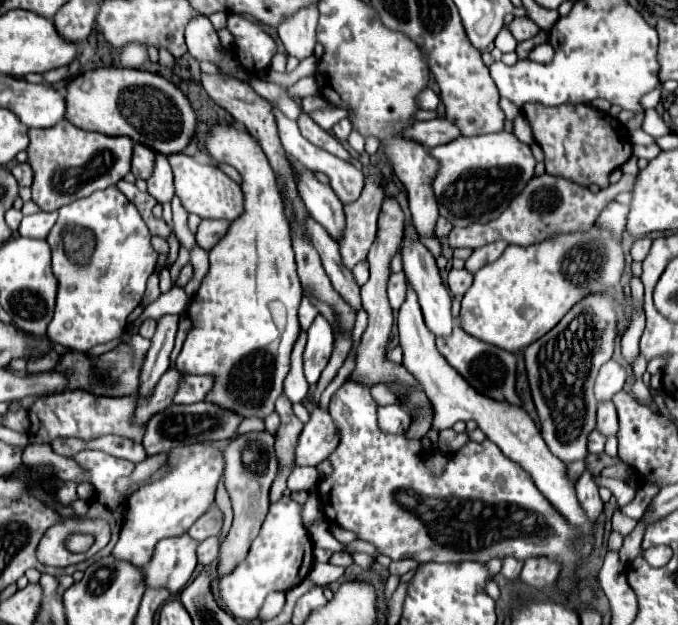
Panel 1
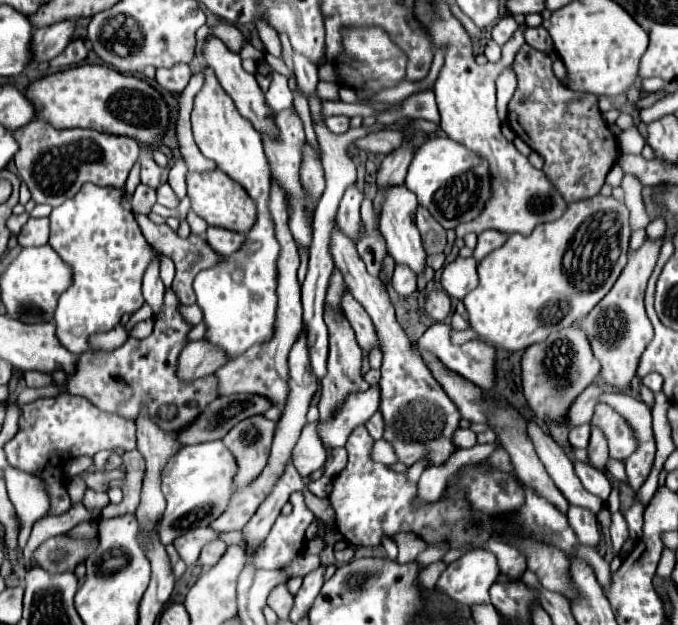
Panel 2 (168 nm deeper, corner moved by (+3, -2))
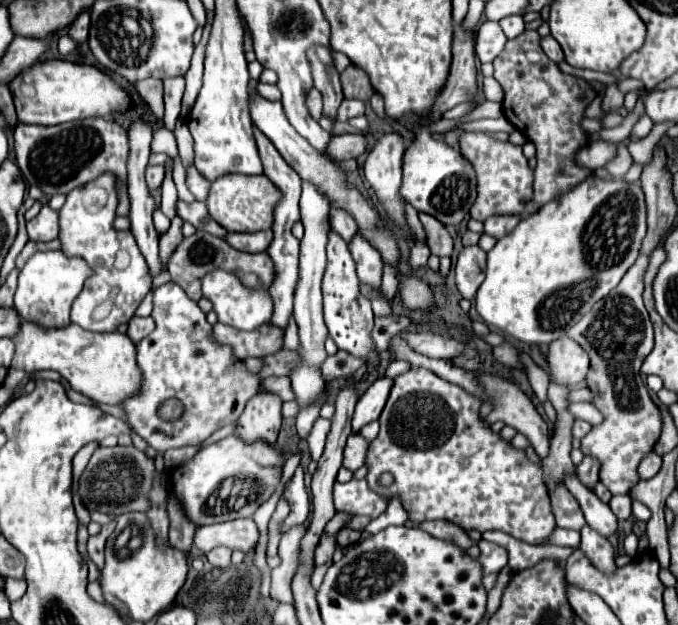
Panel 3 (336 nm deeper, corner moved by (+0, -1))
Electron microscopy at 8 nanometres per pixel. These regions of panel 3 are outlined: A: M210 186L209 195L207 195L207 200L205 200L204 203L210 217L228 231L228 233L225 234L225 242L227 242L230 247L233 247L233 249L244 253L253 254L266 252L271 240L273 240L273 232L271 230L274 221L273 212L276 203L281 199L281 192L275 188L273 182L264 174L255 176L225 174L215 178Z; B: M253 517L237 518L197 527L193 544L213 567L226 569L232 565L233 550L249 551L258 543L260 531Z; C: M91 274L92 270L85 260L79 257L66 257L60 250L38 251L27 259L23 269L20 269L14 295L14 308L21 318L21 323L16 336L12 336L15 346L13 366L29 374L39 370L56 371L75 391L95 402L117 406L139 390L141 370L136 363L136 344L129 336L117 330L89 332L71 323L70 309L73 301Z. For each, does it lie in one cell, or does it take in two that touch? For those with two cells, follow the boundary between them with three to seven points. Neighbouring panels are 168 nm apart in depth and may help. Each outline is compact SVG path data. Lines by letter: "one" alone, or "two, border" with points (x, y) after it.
A: two, border (270, 230), (249, 231), (228, 232)
B: two, border (232, 550), (226, 545), (219, 545), (209, 550), (204, 556)
C: two, border (21, 320), (29, 320), (46, 327), (58, 327), (70, 323)

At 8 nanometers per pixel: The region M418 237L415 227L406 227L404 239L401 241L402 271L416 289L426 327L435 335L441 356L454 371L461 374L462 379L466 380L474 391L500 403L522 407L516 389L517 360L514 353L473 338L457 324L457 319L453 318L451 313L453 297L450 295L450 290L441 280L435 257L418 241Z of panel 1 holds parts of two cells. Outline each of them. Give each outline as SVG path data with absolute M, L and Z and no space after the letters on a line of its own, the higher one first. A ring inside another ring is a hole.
M406 227L404 239L401 241L402 271L416 289L426 327L435 335L436 339L444 339L444 337L452 335L455 325L457 325L457 319L453 318L451 313L453 297L441 280L440 269L438 269L435 257L424 244L418 241L418 237L415 227Z
M459 324L455 325L452 335L444 337L444 339L436 339L436 345L441 356L447 360L454 371L461 374L462 379L466 380L474 391L488 396L492 400L498 400L500 403L522 407L516 389L517 360L514 353L473 338L462 330Z

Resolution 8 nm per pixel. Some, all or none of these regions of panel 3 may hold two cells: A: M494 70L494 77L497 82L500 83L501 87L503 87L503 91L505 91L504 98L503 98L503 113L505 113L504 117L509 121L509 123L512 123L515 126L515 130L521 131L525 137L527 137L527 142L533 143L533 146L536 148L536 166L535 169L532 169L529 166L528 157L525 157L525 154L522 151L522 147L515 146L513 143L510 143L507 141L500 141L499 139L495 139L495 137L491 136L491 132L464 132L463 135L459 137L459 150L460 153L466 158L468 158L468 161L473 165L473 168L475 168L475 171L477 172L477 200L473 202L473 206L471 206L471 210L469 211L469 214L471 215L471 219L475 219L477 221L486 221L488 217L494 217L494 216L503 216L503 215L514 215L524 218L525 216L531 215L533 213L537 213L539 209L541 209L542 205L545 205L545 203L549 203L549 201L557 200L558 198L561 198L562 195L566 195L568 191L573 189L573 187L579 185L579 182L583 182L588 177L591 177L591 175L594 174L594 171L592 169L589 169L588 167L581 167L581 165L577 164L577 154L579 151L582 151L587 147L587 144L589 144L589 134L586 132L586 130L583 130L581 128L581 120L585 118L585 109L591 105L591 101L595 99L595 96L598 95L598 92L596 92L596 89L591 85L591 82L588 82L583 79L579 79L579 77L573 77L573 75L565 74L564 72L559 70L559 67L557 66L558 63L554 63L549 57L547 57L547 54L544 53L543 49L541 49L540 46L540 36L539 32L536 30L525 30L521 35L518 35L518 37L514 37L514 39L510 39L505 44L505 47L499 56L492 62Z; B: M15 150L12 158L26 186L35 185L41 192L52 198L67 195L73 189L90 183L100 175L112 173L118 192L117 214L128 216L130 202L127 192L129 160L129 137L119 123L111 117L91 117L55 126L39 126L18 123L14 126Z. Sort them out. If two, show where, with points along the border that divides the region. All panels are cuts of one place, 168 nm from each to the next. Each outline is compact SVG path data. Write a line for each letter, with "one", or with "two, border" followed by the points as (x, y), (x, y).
A: two, border (534, 169), (533, 198), (540, 206)
B: one

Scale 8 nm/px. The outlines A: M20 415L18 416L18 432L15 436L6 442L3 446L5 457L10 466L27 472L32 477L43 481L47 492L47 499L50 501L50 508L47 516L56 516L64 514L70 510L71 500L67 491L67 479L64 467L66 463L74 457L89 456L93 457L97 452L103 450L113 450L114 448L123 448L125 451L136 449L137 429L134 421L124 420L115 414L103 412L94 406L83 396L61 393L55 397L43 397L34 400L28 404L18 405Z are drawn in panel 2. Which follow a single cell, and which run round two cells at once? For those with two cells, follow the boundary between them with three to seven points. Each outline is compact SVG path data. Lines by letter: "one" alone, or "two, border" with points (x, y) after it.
A: one

